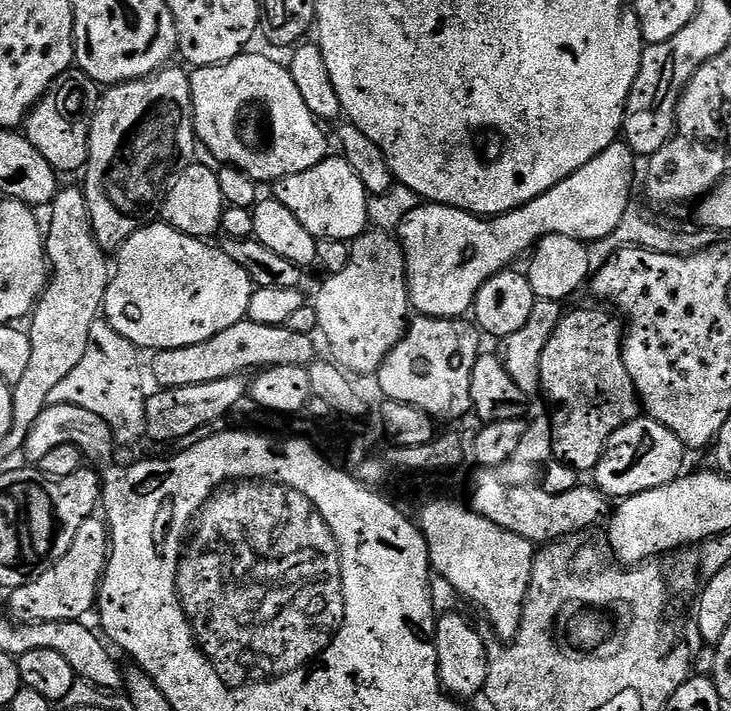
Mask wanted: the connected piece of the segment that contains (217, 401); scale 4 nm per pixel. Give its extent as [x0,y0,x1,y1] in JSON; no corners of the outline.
[146,375,250,444]

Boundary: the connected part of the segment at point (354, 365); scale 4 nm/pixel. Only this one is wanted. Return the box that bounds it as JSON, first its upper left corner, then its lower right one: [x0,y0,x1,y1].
[314,230,410,373]

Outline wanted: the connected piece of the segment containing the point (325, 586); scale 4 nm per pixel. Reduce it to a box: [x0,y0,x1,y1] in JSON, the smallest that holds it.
[172,476,348,692]

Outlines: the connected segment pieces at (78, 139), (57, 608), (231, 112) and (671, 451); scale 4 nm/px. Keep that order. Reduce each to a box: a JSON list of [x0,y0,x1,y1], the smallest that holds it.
[[26,74,101,173],[6,518,110,624],[191,56,330,182],[594,414,685,502]]

